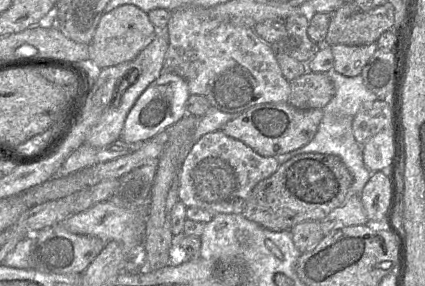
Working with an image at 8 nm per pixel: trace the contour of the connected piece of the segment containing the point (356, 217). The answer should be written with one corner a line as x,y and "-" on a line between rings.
348,195
344,203
332,210
323,220
319,223
320,229
323,234
327,234
333,229
365,225
368,219
365,214
361,199
358,195

